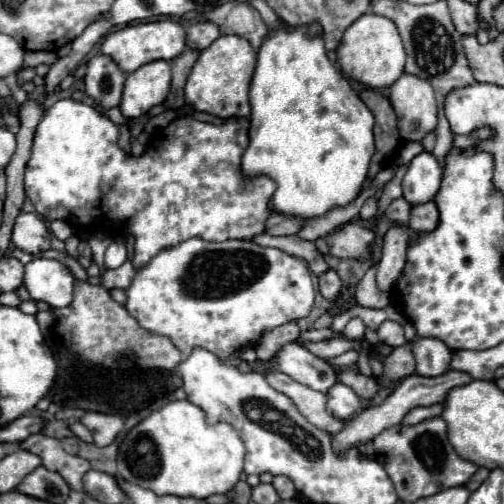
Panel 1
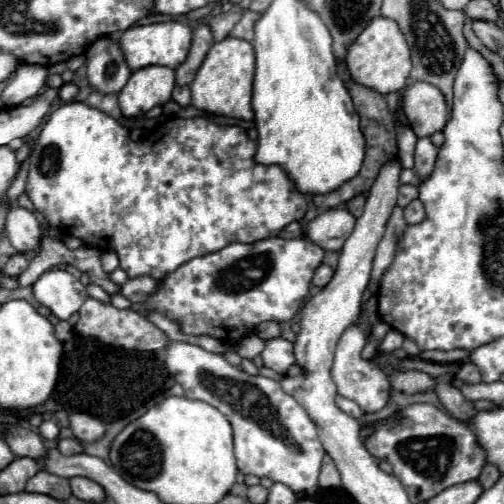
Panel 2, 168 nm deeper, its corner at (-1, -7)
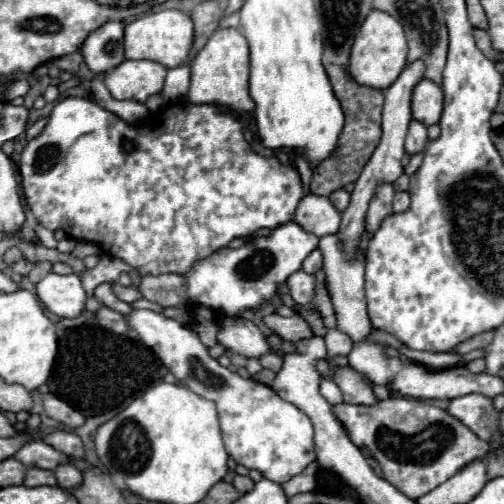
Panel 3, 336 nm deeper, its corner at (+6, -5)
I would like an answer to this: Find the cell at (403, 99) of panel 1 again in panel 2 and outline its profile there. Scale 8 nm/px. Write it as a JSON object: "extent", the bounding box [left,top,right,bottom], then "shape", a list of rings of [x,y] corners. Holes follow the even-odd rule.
{"extent":[401,82,449,138],"shape":[[[411,82],[403,88],[401,108],[417,138],[441,132],[447,124],[449,108],[445,96],[427,82]]]}

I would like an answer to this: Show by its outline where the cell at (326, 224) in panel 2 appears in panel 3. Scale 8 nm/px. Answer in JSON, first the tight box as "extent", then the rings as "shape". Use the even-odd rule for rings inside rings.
{"extent":[294,194,340,238],"shape":[[[306,194],[294,214],[294,220],[308,232],[316,234],[318,238],[326,234],[334,234],[340,226],[340,212],[332,206],[326,196]]]}

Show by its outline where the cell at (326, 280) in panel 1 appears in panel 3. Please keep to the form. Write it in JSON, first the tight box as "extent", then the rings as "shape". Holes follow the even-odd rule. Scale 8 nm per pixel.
{"extent":[302,248,322,274],"shape":[[[316,248],[316,250],[312,250],[312,252],[308,254],[308,258],[304,260],[302,270],[308,272],[308,274],[316,274],[320,268],[322,268],[322,254],[320,254],[320,250]]]}

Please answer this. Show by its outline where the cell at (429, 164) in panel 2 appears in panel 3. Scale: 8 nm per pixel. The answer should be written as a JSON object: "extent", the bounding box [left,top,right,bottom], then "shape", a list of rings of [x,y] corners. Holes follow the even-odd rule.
{"extent":[406,120,428,154],"shape":[[[412,120],[410,122],[410,128],[408,128],[408,136],[406,136],[406,152],[408,154],[422,152],[426,148],[426,140],[428,140],[426,126],[422,122]]]}

